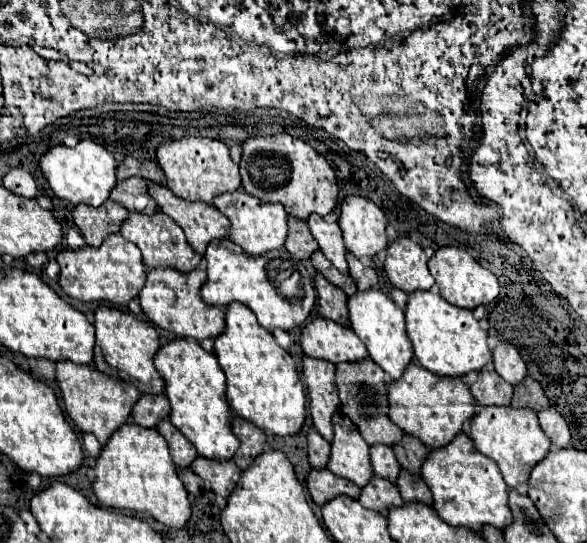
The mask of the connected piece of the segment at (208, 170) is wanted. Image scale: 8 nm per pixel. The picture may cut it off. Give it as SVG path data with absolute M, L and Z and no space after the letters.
M184 136L180 140L162 142L156 148L156 158L166 174L166 186L184 200L202 200L210 204L214 196L242 188L238 164L232 162L228 148L222 140Z

